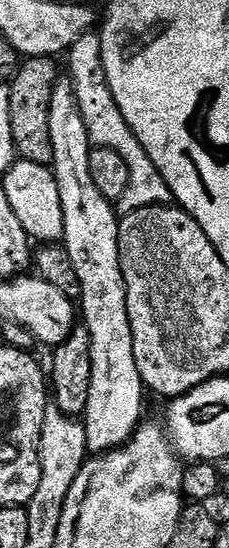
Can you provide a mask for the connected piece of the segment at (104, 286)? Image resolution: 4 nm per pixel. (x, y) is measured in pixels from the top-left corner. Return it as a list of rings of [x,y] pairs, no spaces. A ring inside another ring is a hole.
[[[60,77],[58,84],[53,88],[53,100],[49,102],[49,134],[53,144],[53,160],[50,167],[55,172],[57,192],[61,192],[61,206],[65,212],[65,249],[69,260],[73,260],[73,268],[77,268],[77,280],[81,280],[81,318],[91,334],[93,380],[89,380],[89,404],[81,419],[87,433],[87,449],[91,452],[117,450],[133,437],[144,421],[145,387],[141,372],[137,372],[137,360],[133,356],[133,332],[127,311],[127,289],[119,259],[119,218],[117,213],[115,214],[116,207],[108,202],[105,196],[101,196],[97,184],[93,184],[93,175],[89,173],[89,156],[93,147],[70,77]]]

